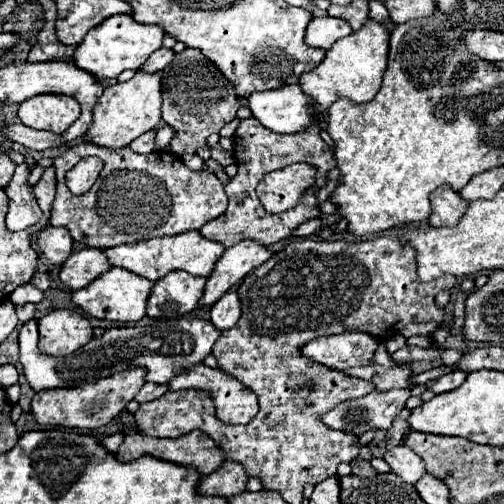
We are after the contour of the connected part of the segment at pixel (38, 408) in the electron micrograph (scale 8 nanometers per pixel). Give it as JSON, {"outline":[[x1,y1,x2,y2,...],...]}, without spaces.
{"outline":[[126,370,120,374,112,374,102,378,100,382,82,384,72,390,42,390,32,398,32,414,38,424,46,426,64,426,64,428,82,428,96,430,110,424,126,404,138,394,144,384,144,370]]}

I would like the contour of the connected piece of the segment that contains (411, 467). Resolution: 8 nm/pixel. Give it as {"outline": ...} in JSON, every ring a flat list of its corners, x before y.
{"outline":[[404,444,388,448,384,454,384,460,390,466,390,470,408,484,416,484,426,474,424,460,412,454,412,450,408,450]]}

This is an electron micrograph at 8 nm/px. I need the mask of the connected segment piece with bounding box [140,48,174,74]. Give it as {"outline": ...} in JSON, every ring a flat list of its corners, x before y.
{"outline":[[158,48,154,54,150,54,150,58,144,62,144,66,140,70,144,72,158,72,158,70,164,70,164,66,174,58,174,52,168,50,168,48]]}

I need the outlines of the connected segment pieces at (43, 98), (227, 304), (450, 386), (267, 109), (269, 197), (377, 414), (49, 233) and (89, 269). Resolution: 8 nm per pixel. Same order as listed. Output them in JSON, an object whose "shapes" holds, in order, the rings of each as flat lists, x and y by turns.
{"shapes":[[[40,94,20,104,18,118,24,126,34,130,48,130,54,134,66,132,80,116,80,104,74,98,60,94]],[[234,290,226,292,212,308,210,308,212,324,218,326,218,330,232,328,240,318,240,300]],[[458,370,458,372,452,372,452,374,440,376,438,380,430,380,426,386,428,386,428,390,432,390,434,394,444,394,444,392,456,390,456,388,464,382,464,378,466,378,466,376,468,376,466,372]],[[296,84,254,92,248,96,248,108,252,116,272,132,292,134,316,124,312,102]],[[292,164,268,174,256,187,257,196,270,214,280,214,302,198,314,184,316,168,308,164]],[[410,390,370,392,356,400,346,400,326,412,320,420,332,428,362,436,368,430,388,430,410,398]],[[46,226,44,230,38,232,36,244,42,250,42,254,52,264,58,264,58,266,72,254,72,238,70,238,68,230,64,230,64,228]],[[82,248,80,252,74,252,68,262,62,264,60,280,70,290,80,290,88,286,96,276,104,274,110,268,108,260,104,258,102,250,96,248]]]}

